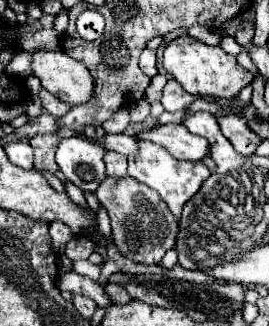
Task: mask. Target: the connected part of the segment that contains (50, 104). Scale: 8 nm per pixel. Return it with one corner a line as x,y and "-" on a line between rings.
42,89
42,91
38,93
38,97
42,99
44,109
46,109
48,113
56,115
56,117
62,117
64,113
68,113
68,111
72,109
68,103
64,103
64,101
60,101
60,99
56,99
56,97
52,97
52,95
50,95
46,89

